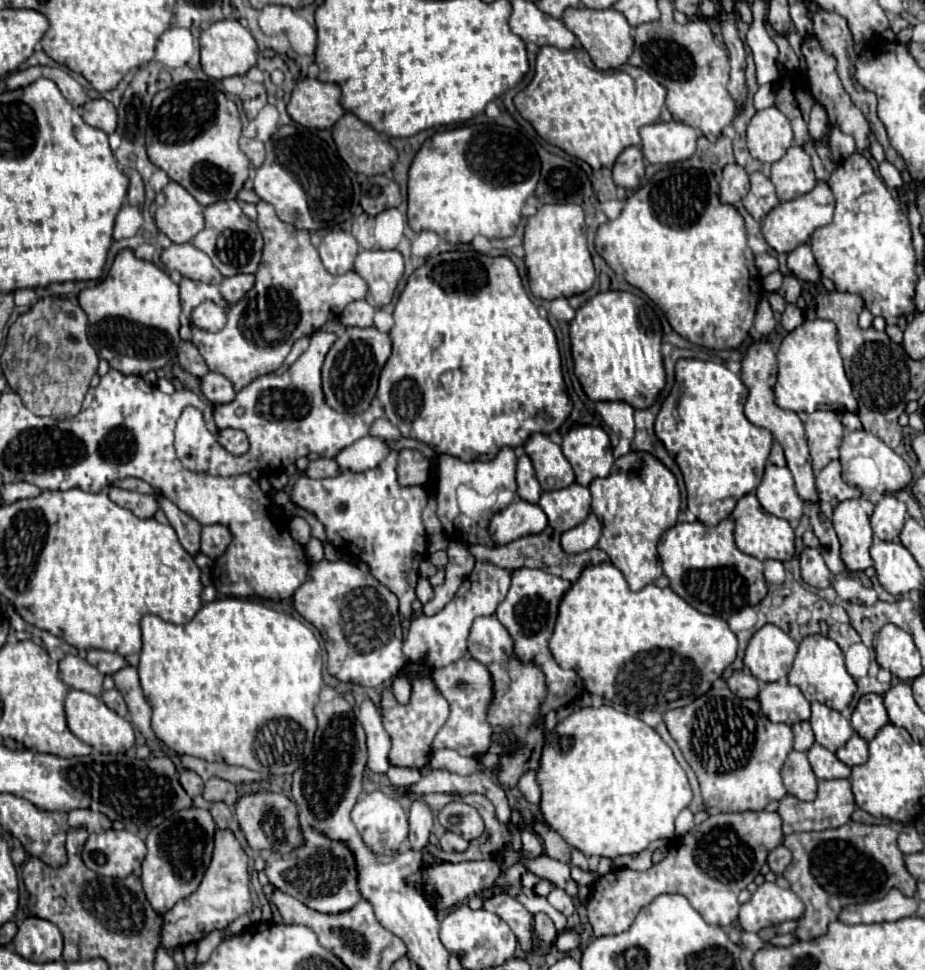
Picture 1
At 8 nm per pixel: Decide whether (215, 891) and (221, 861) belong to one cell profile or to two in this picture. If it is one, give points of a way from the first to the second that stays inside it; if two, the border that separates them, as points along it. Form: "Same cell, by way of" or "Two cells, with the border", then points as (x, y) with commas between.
Same cell, by way of (212, 875)

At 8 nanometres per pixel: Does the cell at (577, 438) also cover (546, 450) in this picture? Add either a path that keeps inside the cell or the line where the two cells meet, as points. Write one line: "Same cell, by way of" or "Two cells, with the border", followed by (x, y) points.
Two cells, with the border (561, 445), (564, 457), (568, 459), (570, 465), (572, 466), (572, 469), (574, 470), (575, 482)

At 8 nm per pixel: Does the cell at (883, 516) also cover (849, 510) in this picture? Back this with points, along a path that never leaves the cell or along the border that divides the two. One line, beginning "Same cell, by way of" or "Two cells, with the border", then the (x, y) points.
Two cells, with the border (874, 501), (875, 507), (874, 512), (871, 516), (871, 528), (873, 531), (874, 539)

